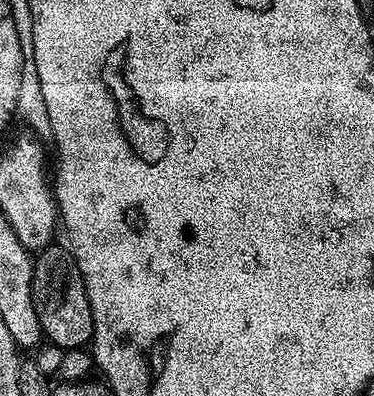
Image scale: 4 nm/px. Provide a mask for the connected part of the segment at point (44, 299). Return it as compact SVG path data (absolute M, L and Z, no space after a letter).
M46 250L40 256L42 259L36 260L33 269L33 300L37 306L41 330L44 338L61 347L62 352L88 348L93 341L93 318L83 277L68 250L53 250Z

